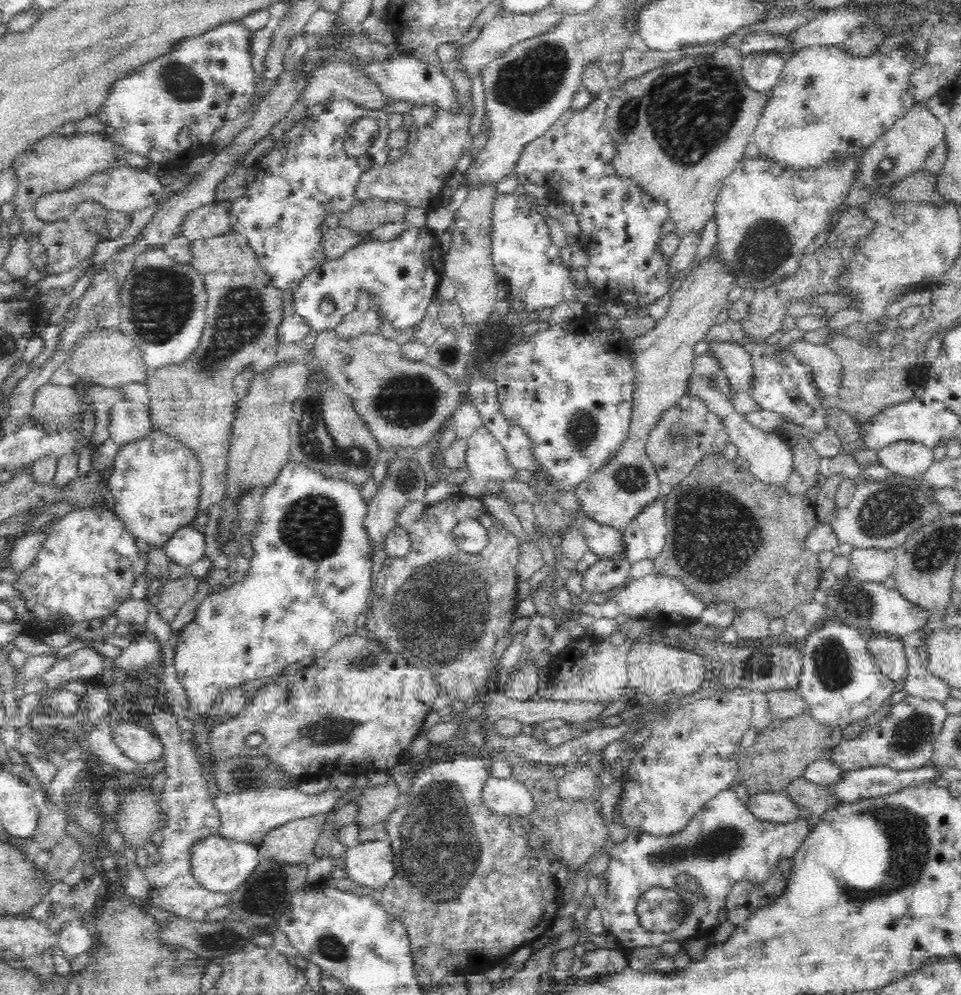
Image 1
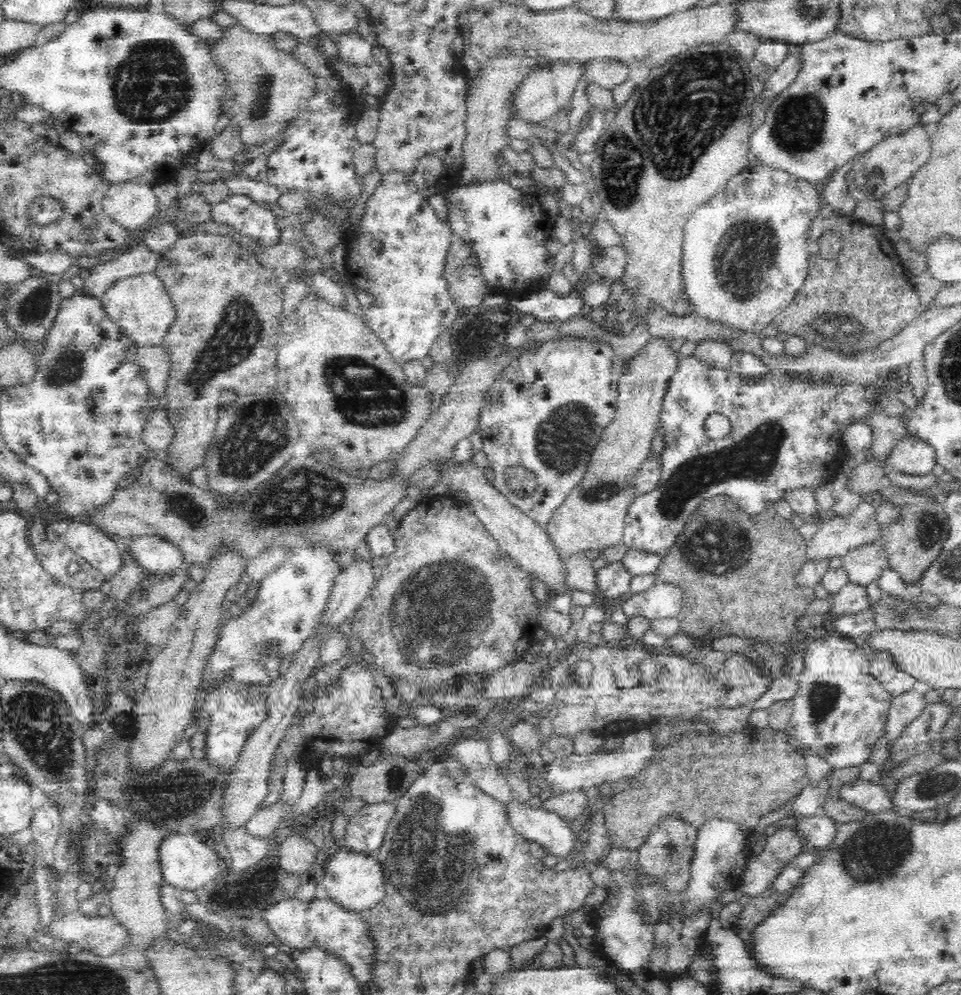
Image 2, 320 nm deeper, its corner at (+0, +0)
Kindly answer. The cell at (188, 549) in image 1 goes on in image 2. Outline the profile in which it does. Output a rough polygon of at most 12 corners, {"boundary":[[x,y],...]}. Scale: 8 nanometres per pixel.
{"boundary":[[154,535],[122,541],[152,574],[188,567],[180,545]]}

